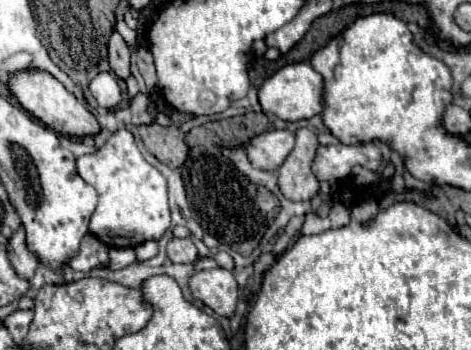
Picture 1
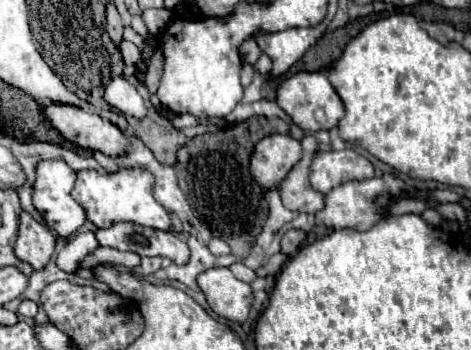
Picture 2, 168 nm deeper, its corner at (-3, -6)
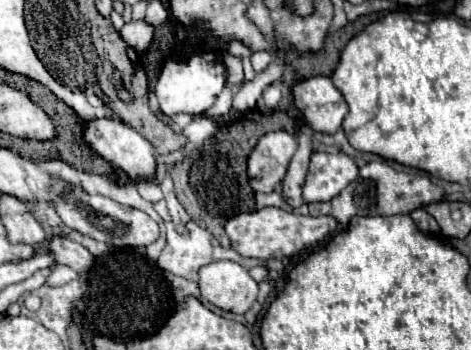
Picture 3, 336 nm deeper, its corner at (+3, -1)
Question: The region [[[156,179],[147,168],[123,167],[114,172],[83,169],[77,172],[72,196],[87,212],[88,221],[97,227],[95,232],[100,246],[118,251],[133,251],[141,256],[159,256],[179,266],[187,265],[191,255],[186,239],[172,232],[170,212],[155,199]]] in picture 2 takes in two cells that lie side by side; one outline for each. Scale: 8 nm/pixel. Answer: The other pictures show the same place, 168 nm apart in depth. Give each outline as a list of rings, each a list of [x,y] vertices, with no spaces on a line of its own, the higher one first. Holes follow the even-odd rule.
[[[120,166],[117,171],[104,173],[94,169],[83,169],[77,172],[77,182],[72,196],[83,206],[88,221],[98,230],[106,230],[108,227],[115,226],[115,223],[130,222],[156,231],[171,231],[171,213],[155,199],[155,182],[153,173],[140,166]]]
[[[115,223],[115,226],[95,232],[100,246],[118,251],[133,251],[141,256],[159,256],[179,266],[187,265],[191,255],[186,239],[172,231],[156,231],[135,223]]]

